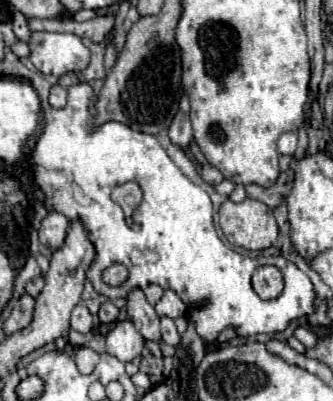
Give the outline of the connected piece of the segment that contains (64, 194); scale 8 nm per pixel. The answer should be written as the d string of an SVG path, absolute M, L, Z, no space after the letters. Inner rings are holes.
M76 84L68 88L68 104L62 110L46 110L46 124L44 132L36 142L36 148L32 150L30 162L34 164L34 176L36 184L42 188L48 200L48 210L60 210L70 220L84 222L94 246L96 246L96 260L88 270L88 278L92 280L98 294L104 294L106 298L126 298L132 290L132 286L146 288L148 284L158 284L164 290L174 290L186 304L194 304L190 308L188 318L194 322L196 332L206 340L214 342L222 330L228 326L236 328L236 334L242 338L250 338L256 334L276 334L284 332L290 322L310 316L316 312L316 292L312 280L296 268L296 264L288 262L282 256L258 256L248 258L242 254L236 254L232 248L228 248L214 228L214 212L210 196L196 184L192 184L178 166L168 158L164 148L158 144L156 136L134 132L132 128L108 122L100 126L94 134L90 134L92 126L92 112L90 112L90 96L92 88L88 84ZM134 182L142 188L142 202L132 214L132 226L128 226L122 208L112 202L110 194L116 186ZM112 264L124 264L130 270L130 278L120 288L110 288L102 282L104 268ZM274 264L280 268L284 276L284 292L276 300L260 300L258 294L252 290L250 276L258 266Z

